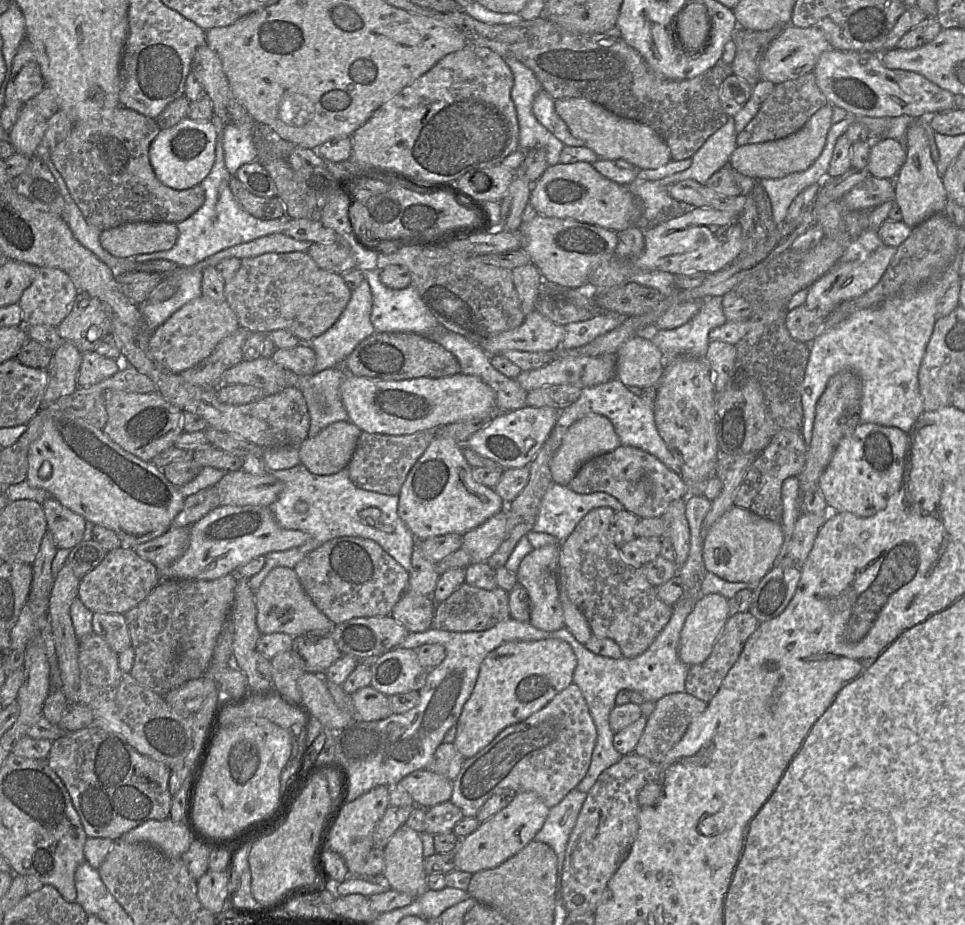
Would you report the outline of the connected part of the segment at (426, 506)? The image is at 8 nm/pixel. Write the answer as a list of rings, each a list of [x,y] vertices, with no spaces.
[[[436,437],[411,468],[401,487],[399,517],[419,540],[450,533],[463,535],[507,506],[493,488],[474,480],[462,445],[449,437]]]

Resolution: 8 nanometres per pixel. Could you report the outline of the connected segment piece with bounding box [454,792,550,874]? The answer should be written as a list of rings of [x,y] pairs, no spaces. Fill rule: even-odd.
[[[518,792],[512,801],[477,829],[459,840],[455,850],[455,869],[474,874],[499,866],[517,854],[542,828],[548,816],[548,808],[534,792]]]

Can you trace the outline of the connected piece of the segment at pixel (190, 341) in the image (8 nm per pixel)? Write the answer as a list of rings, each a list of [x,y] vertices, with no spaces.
[[[201,296],[182,306],[163,324],[150,332],[150,357],[173,373],[188,370],[211,355],[215,347],[240,327],[236,314],[226,301],[215,302]]]

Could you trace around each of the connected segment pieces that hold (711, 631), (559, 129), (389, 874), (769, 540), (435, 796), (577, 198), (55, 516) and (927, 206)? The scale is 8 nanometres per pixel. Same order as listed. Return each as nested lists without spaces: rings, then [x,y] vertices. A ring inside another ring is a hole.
[[[716,593],[702,596],[687,616],[680,633],[678,655],[688,666],[700,664],[711,653],[728,617],[728,599]]]
[[[541,90],[536,95],[533,101],[532,111],[538,122],[565,146],[584,146],[581,140],[571,134],[566,123],[555,110],[555,100],[544,90]]]
[[[401,826],[384,848],[383,877],[390,889],[419,898],[427,890],[421,835]]]
[[[733,506],[708,529],[702,545],[703,562],[708,572],[726,581],[745,582],[755,587],[775,565],[783,542],[781,523]]]
[[[427,769],[412,772],[398,786],[410,794],[416,806],[426,809],[449,801],[453,791],[453,781]]]
[[[587,162],[548,166],[532,185],[529,205],[542,216],[575,220],[614,232],[638,225],[642,217],[640,202],[628,188],[605,178]]]
[[[54,497],[42,504],[47,530],[52,534],[57,549],[72,549],[83,541],[86,520],[63,506]]]
[[[913,123],[906,132],[906,160],[894,179],[894,201],[902,213],[902,222],[910,228],[921,224],[930,216],[944,212],[947,193],[942,177],[932,160],[927,133],[923,126]]]

